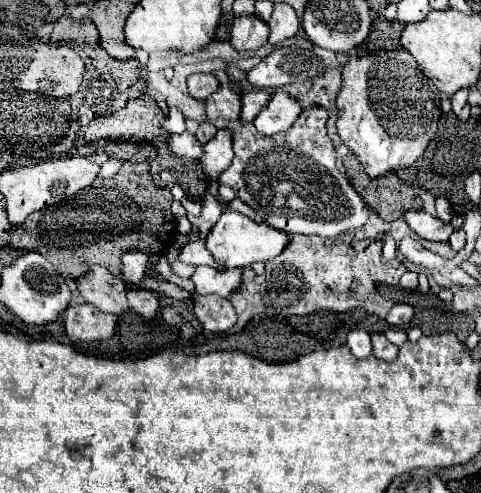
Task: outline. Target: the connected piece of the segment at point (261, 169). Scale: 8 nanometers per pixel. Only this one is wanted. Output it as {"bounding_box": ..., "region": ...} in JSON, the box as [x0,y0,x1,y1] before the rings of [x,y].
{"bounding_box":[207,84,365,238],"region":[[[221,84],[219,90],[207,98],[207,110],[221,112],[207,114],[209,122],[217,128],[231,128],[233,132],[235,158],[231,166],[221,172],[221,184],[231,186],[237,198],[249,204],[265,224],[283,232],[335,238],[345,230],[365,224],[365,202],[335,166],[335,150],[325,130],[327,110],[307,108],[287,132],[265,138],[257,134],[253,124],[239,122],[239,108],[237,92],[233,92],[229,84]]]}

